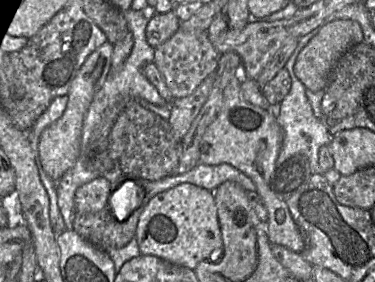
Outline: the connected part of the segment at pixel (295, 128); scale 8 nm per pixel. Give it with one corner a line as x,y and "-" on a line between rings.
317,27
308,34
298,38
297,45
285,64
291,77
291,87
288,94
279,103
280,112
275,116
284,134
282,148
277,159
277,165
283,163
294,154
303,154
309,160
312,175
319,174
319,151
322,146
329,145
333,135
328,131
325,125
325,119
322,121
314,115
311,104
305,95
306,88
294,73
294,65
302,49
319,31
320,27

